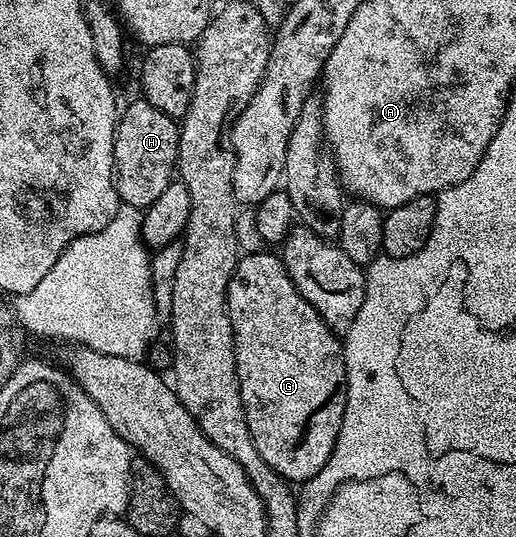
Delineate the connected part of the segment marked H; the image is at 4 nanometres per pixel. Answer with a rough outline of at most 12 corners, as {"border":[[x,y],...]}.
{"border":[[148,100],[114,128],[119,203],[147,208],[175,181],[179,123]]}

